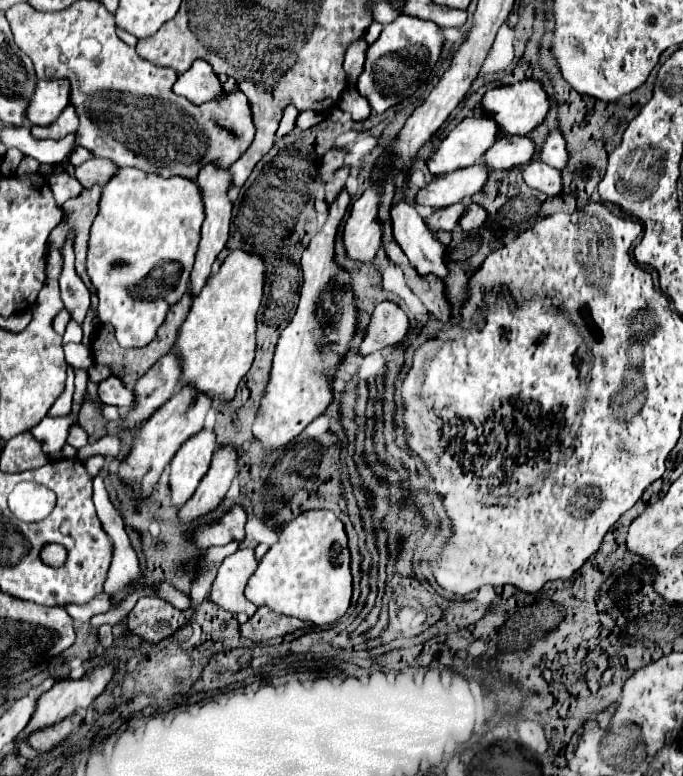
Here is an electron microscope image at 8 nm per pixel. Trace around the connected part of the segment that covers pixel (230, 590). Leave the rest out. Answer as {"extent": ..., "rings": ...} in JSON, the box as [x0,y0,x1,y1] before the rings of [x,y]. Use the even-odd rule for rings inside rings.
{"extent":[211,548,257,616],"rings":[[[241,548],[235,554],[227,556],[217,570],[217,576],[211,588],[211,600],[235,614],[239,612],[245,612],[247,616],[255,614],[257,606],[249,602],[243,594],[247,580],[255,572],[255,566],[257,566],[257,560],[251,548]]]}

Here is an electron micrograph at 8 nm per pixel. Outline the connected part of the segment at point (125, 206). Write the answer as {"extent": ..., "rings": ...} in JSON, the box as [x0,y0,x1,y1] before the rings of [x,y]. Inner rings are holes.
{"extent":[87,168,203,348],"rings":[[[121,168],[103,188],[99,198],[99,210],[89,230],[87,270],[91,284],[99,292],[99,320],[115,326],[117,342],[121,348],[141,348],[155,338],[155,330],[163,324],[169,306],[179,302],[185,294],[191,266],[195,262],[195,250],[199,244],[203,224],[203,202],[199,188],[187,178],[155,178],[141,170]],[[135,292],[165,292],[161,298],[143,300],[135,298]]]}

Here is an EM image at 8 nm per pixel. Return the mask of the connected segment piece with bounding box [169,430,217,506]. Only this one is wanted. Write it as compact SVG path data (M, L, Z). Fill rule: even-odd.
M207 430L191 436L181 446L179 454L175 454L169 464L169 488L173 506L183 506L193 496L201 478L209 470L209 462L213 458L215 448L215 434Z

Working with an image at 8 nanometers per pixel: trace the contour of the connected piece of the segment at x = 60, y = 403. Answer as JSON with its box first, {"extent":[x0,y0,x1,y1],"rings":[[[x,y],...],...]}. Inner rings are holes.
{"extent":[49,364,73,414],"rings":[[[67,364],[67,388],[55,400],[49,414],[67,414],[67,410],[71,410],[71,404],[73,404],[73,368]]]}

